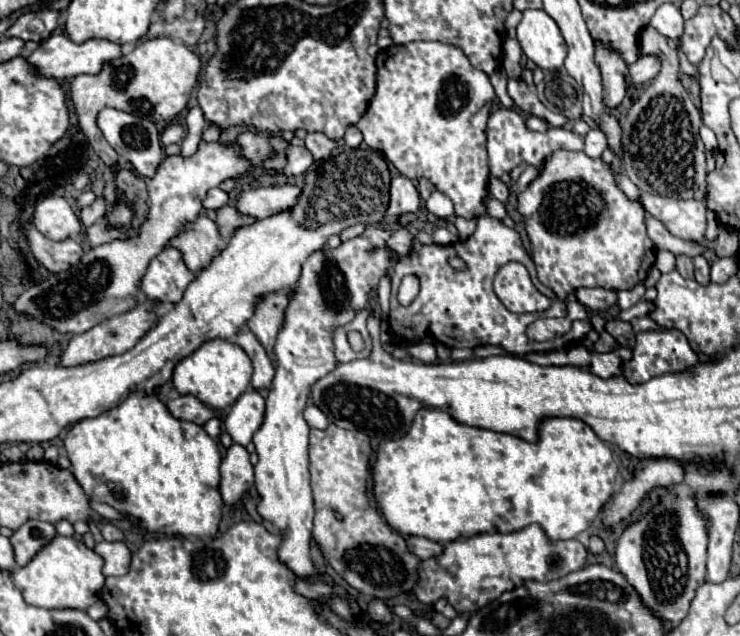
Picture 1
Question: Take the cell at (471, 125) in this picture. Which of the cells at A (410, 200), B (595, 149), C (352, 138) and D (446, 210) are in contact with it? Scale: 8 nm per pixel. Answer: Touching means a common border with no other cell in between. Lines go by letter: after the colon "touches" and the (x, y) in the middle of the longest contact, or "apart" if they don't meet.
A: touches (405, 176)
B: apart
C: touches (360, 133)
D: touches (449, 198)

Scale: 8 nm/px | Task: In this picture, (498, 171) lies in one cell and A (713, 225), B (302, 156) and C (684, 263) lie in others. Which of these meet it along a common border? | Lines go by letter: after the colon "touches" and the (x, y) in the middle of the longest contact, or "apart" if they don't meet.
A: apart
B: apart
C: apart

